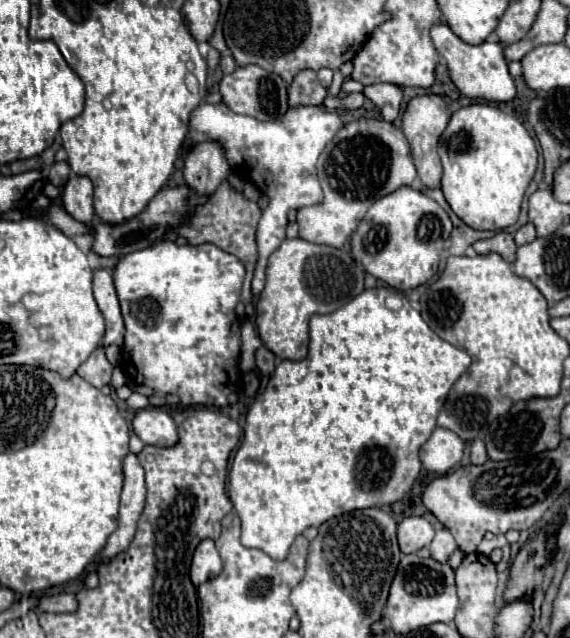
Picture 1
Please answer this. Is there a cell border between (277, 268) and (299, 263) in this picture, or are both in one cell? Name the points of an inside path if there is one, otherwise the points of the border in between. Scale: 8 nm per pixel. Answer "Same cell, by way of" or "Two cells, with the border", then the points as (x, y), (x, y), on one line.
Same cell, by way of (286, 260)

